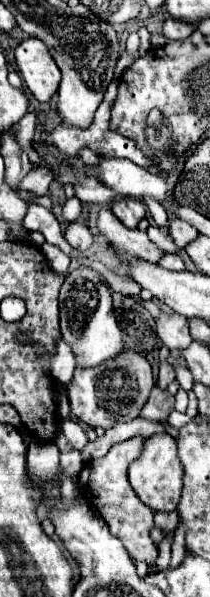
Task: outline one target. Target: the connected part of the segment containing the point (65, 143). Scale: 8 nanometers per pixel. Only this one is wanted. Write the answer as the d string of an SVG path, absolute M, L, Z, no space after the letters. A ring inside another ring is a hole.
M113 80L109 86L107 86L107 92L105 92L105 98L97 110L97 116L91 124L91 128L69 128L69 126L59 126L51 132L51 142L55 144L55 148L67 156L69 160L75 160L79 158L79 150L81 148L91 148L95 154L103 154L103 156L111 156L111 158L129 158L131 162L135 162L137 166L143 166L143 168L151 168L157 160L143 154L133 140L121 136L121 134L115 134L109 130L109 112L111 112L111 106L113 106L113 100L117 96L117 80Z

